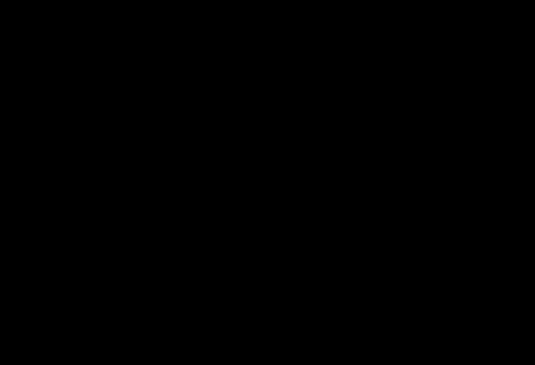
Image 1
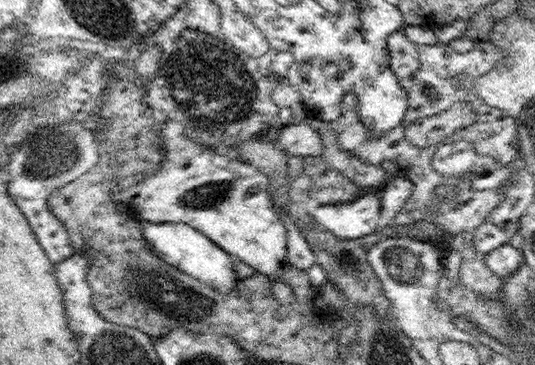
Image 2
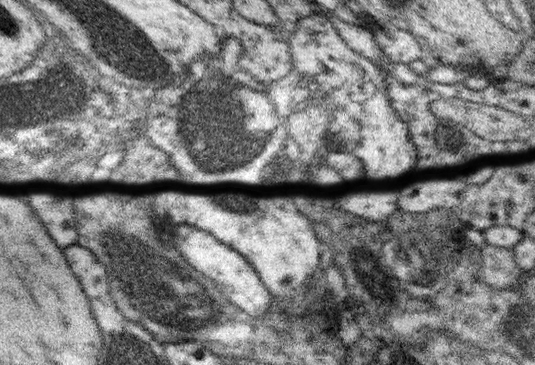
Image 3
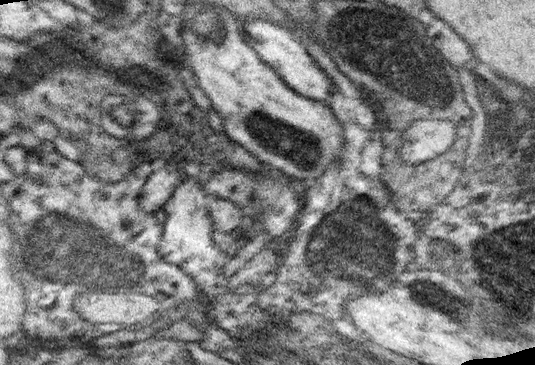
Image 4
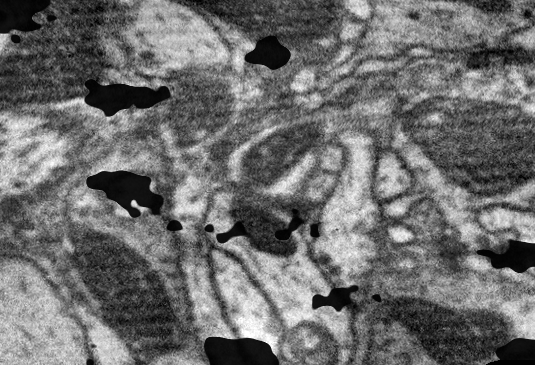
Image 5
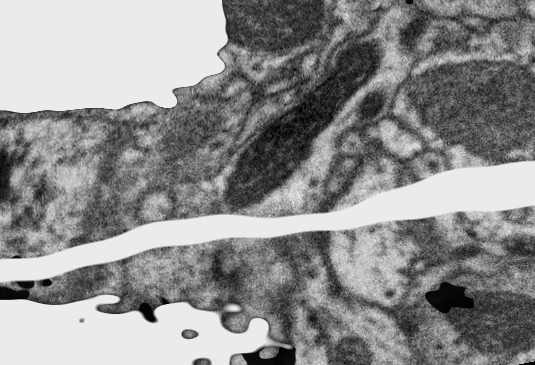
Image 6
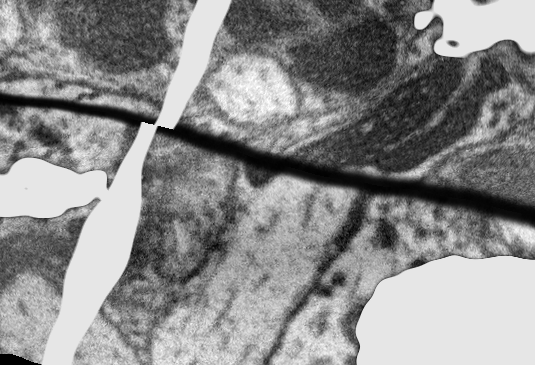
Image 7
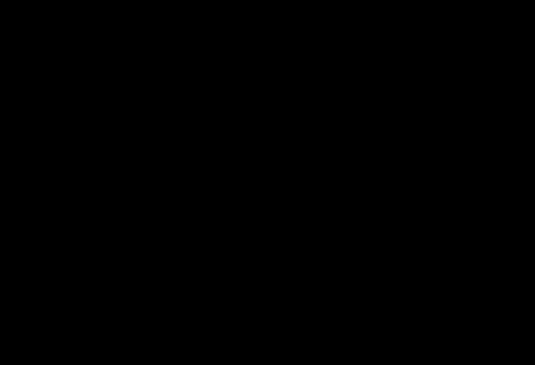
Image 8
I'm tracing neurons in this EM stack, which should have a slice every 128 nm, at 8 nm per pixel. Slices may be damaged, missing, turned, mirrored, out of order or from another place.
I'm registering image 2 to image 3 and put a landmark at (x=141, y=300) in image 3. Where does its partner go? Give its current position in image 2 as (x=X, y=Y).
(x=128, y=301)

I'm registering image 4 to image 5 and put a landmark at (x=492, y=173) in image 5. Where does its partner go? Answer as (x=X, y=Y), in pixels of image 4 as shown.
(x=55, y=221)

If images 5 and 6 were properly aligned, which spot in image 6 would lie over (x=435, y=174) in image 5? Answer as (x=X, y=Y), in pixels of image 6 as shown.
(x=441, y=137)

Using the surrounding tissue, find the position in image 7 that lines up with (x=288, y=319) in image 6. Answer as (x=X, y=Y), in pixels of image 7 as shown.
(x=292, y=283)

